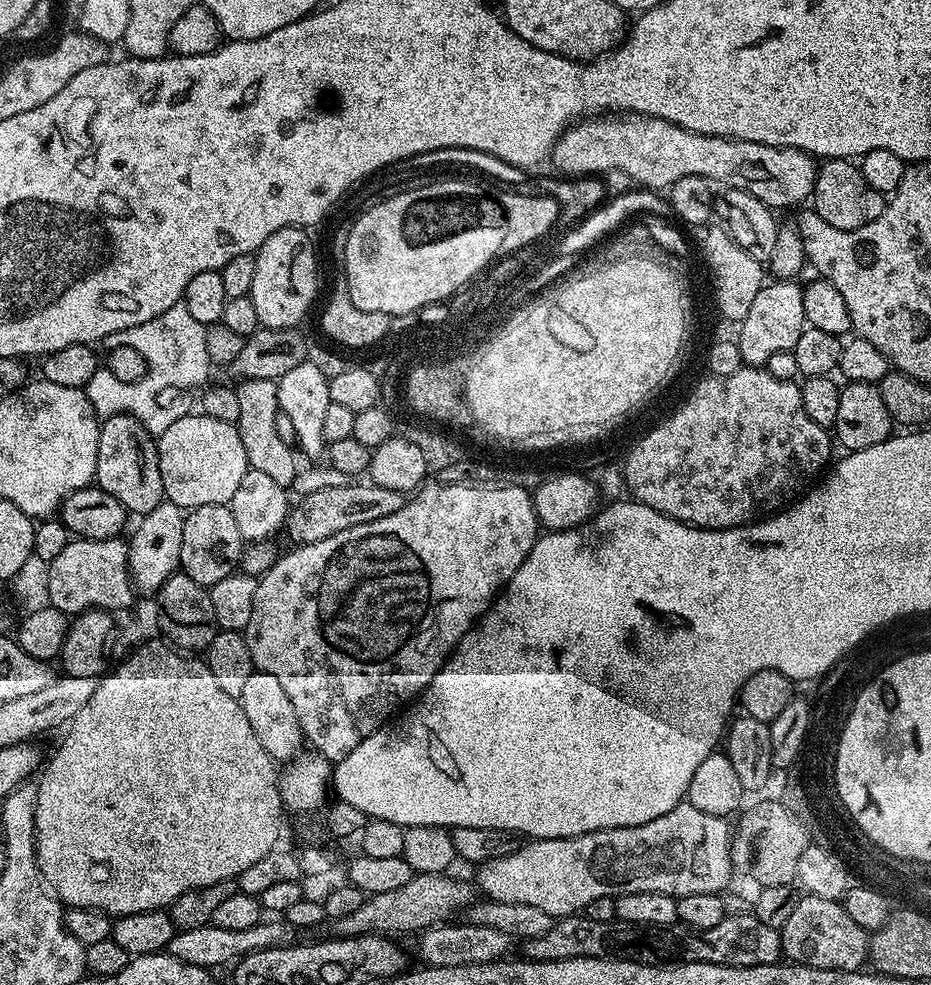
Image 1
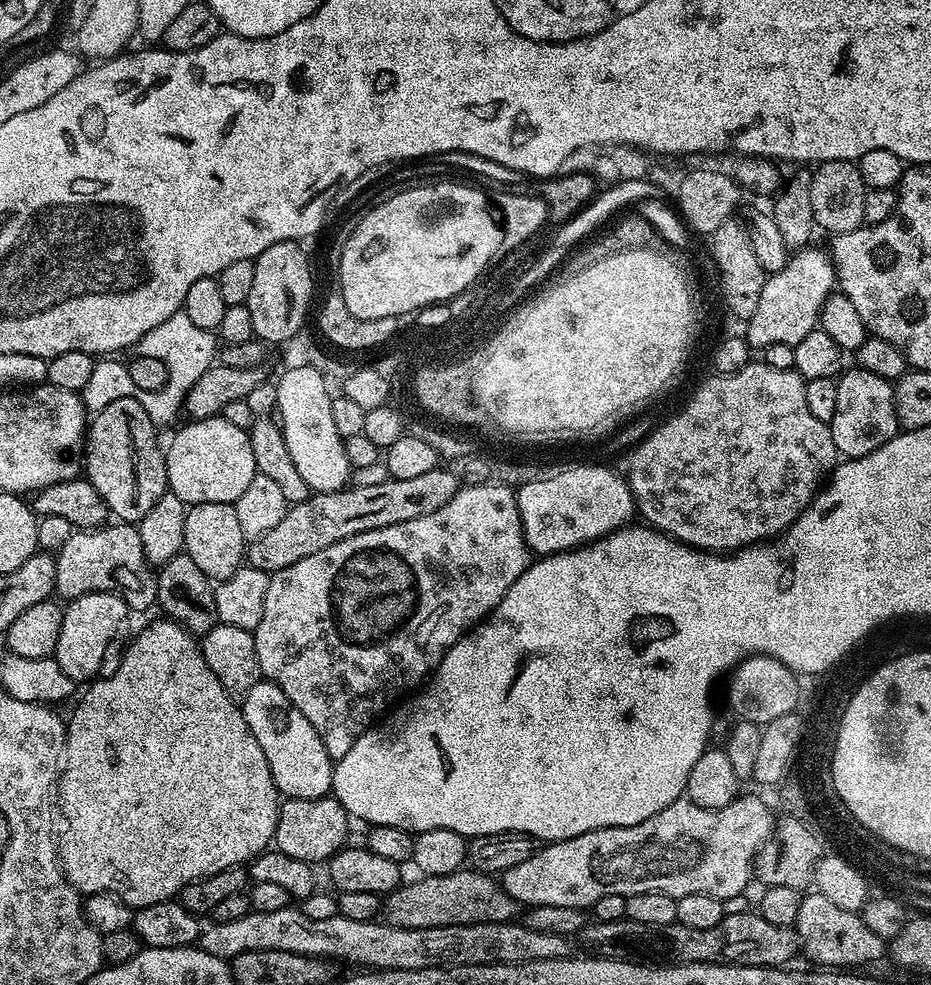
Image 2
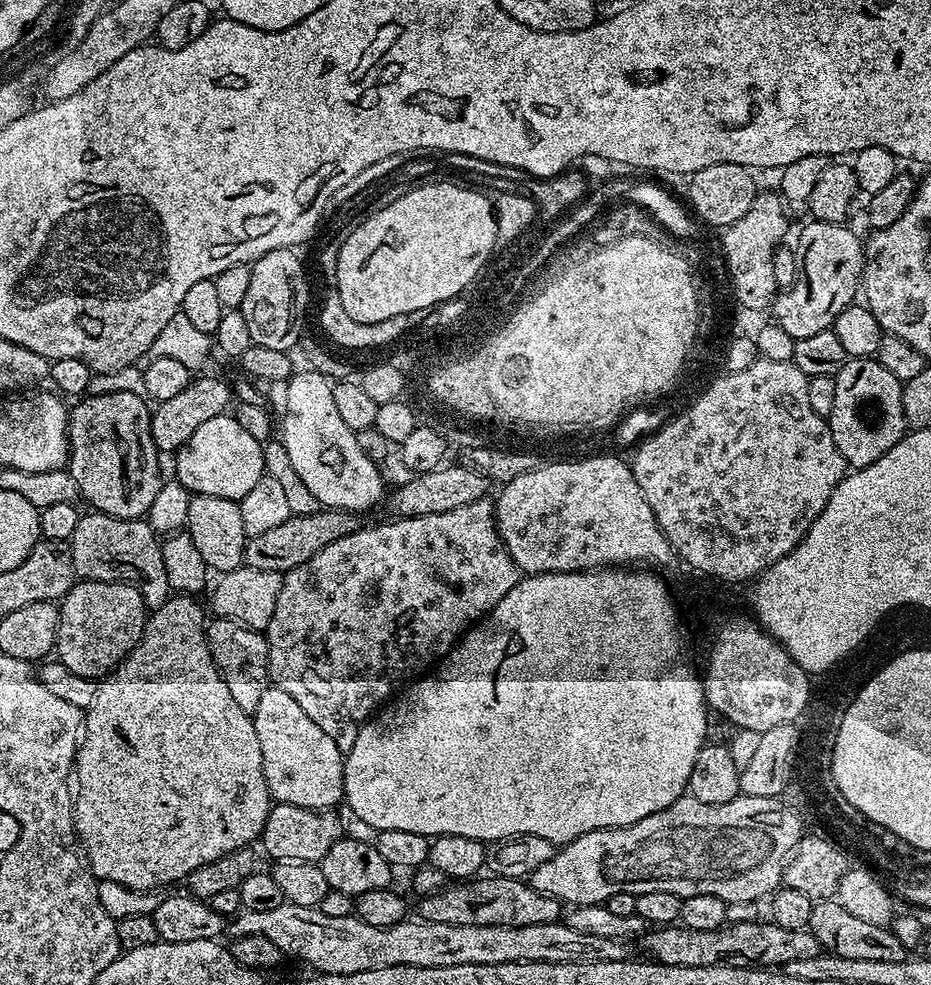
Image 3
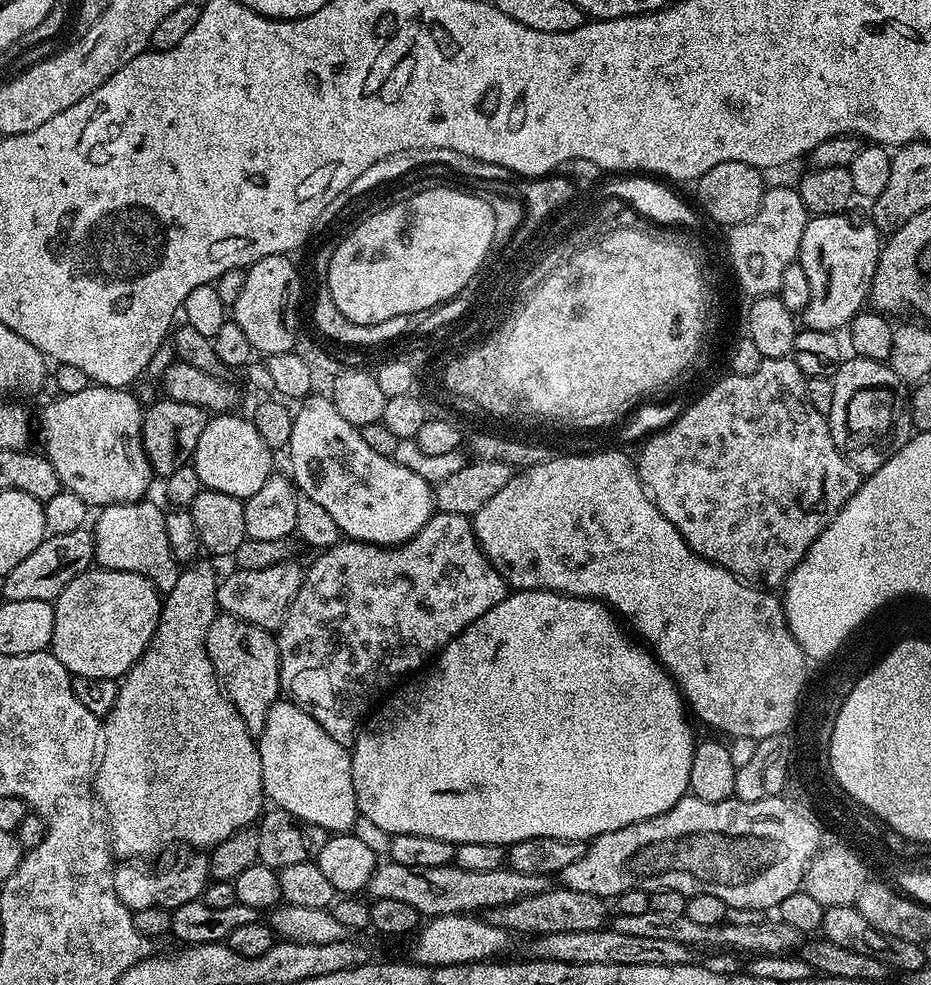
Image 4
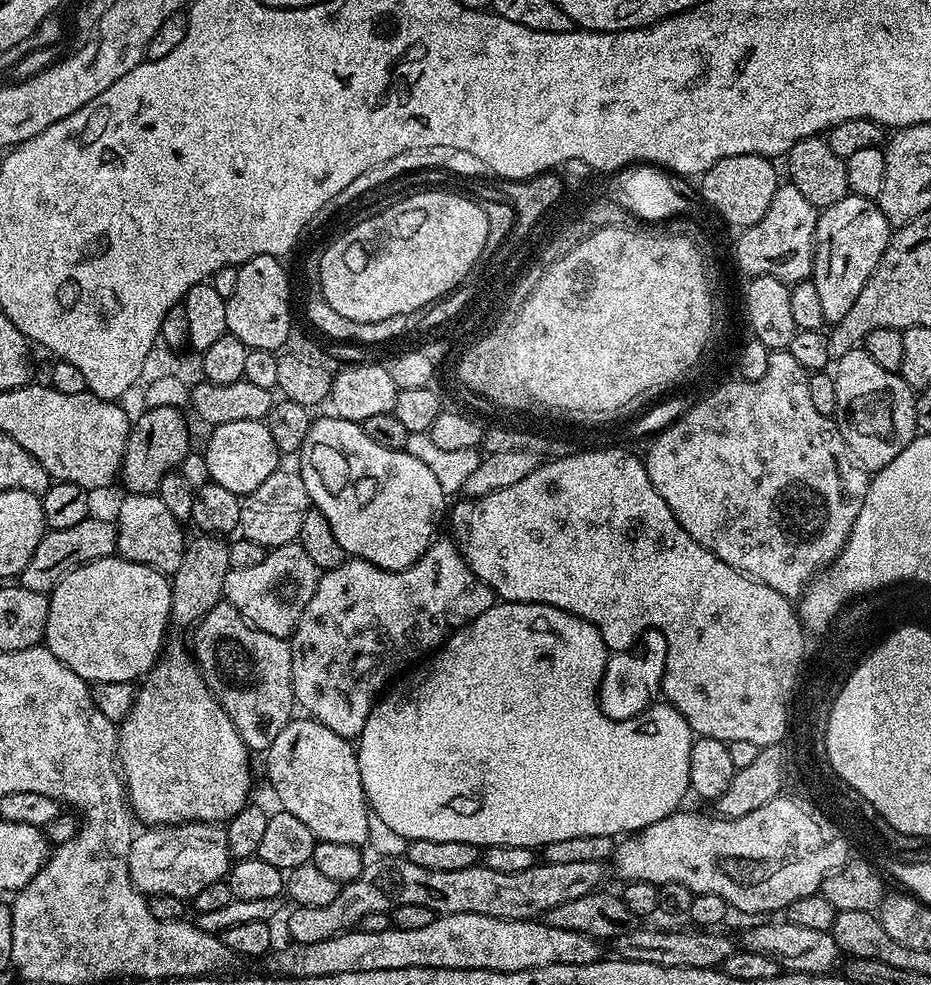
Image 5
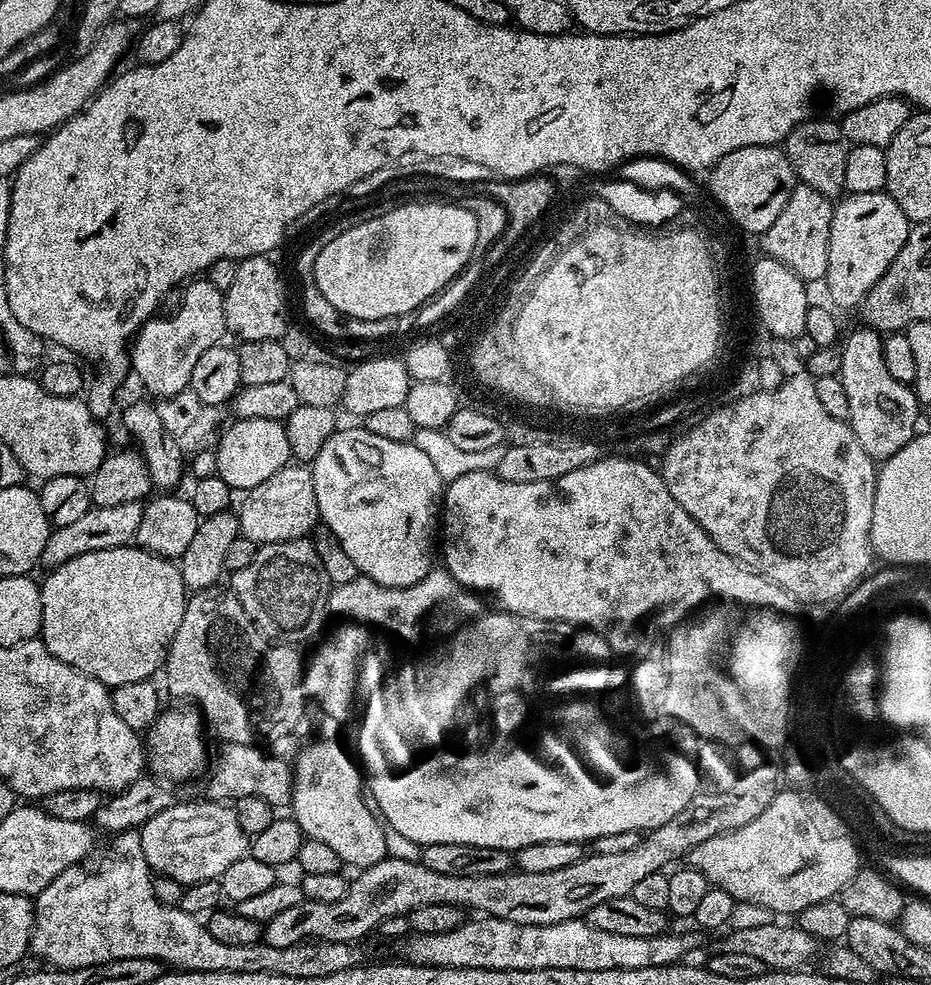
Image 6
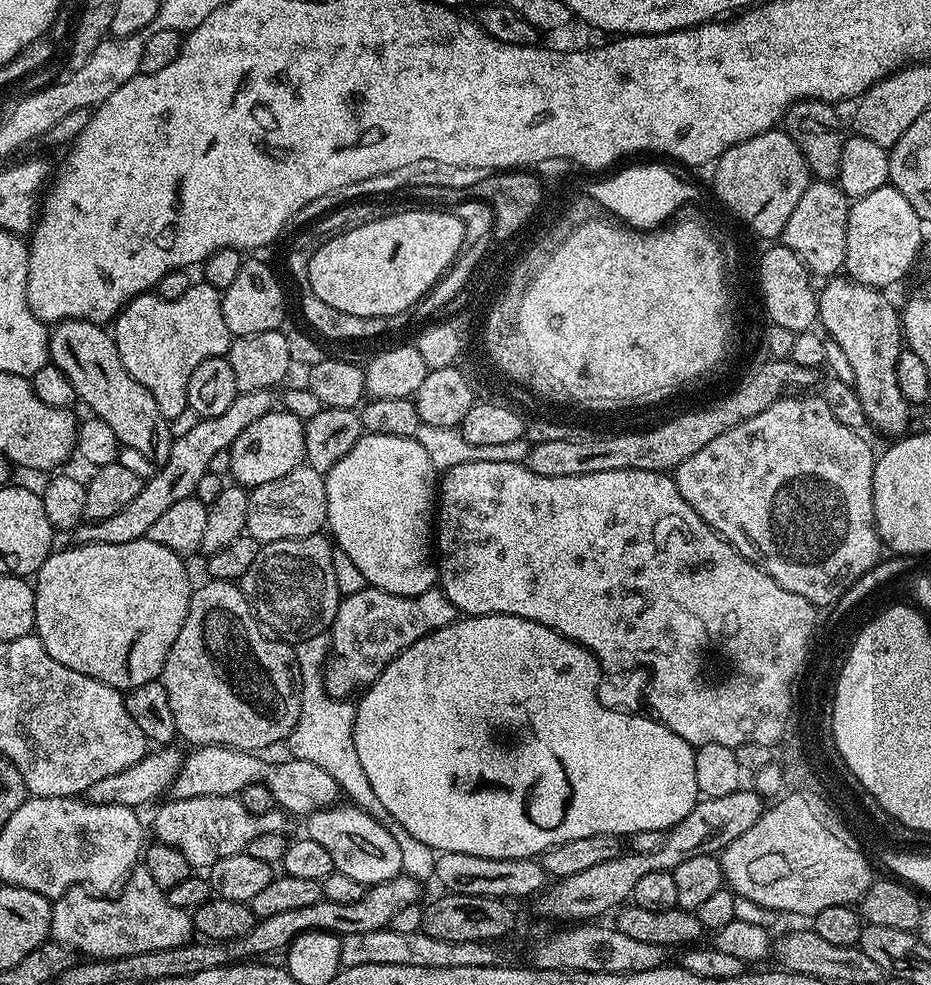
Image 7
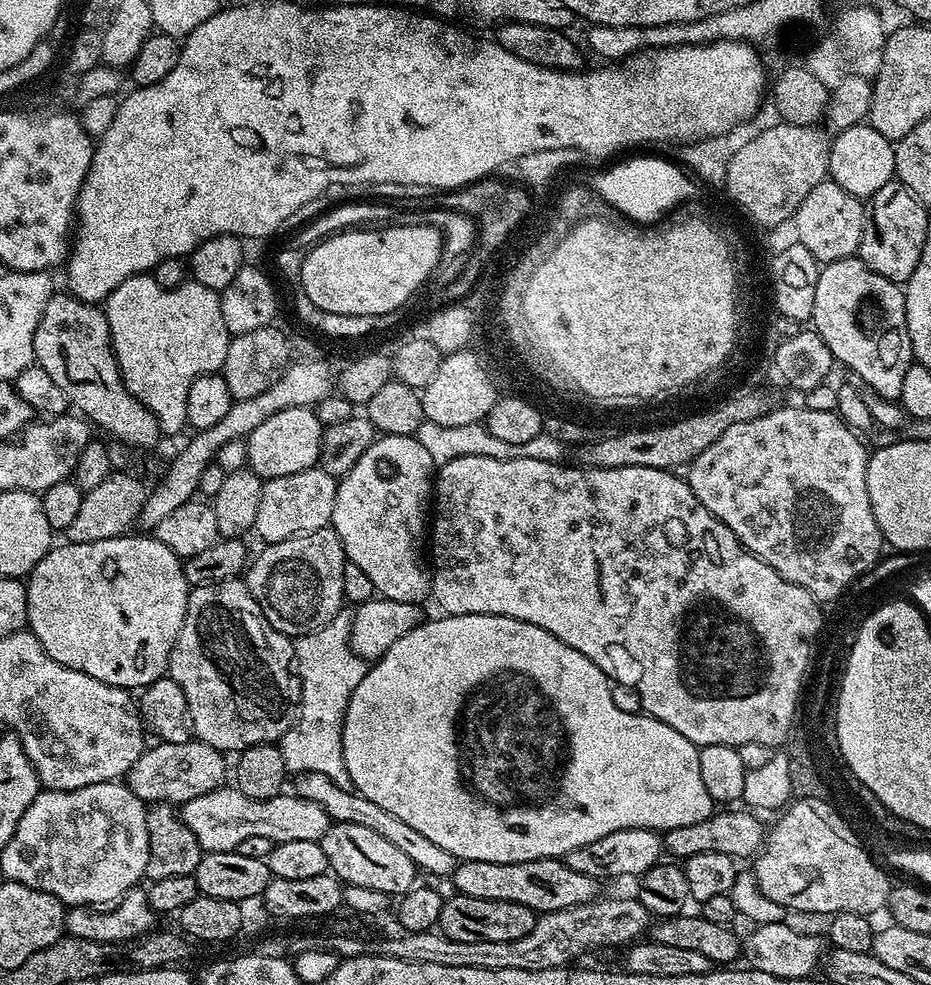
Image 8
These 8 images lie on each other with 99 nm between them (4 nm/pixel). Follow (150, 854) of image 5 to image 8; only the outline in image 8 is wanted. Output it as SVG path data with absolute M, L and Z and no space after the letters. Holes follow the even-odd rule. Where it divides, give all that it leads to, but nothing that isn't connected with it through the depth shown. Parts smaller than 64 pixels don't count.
M221 786L215 788L210 794L198 794L198 798L190 798L190 802L186 802L179 809L179 813L186 826L190 826L194 838L198 838L204 852L234 852L238 842L246 842L246 838L270 838L273 844L319 841L334 822L326 810L318 806L318 802L310 802L295 794L281 794L274 798L255 800L246 798L246 794L239 792L235 786Z

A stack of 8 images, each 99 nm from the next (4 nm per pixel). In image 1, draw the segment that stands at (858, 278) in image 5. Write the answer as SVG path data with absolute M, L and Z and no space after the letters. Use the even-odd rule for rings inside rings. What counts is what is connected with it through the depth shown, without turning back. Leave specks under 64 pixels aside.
M773 279L765 283L762 290L758 290L758 298L754 298L736 341L736 345L742 350L745 365L764 366L774 354L792 351L806 327L803 297L804 289L796 280Z

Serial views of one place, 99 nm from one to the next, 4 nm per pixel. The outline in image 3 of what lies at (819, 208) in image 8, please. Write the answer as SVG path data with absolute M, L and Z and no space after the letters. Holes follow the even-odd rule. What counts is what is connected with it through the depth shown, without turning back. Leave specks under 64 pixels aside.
M757 191L754 202L746 214L742 214L739 223L735 223L728 232L723 244L727 245L728 260L733 269L733 279L740 300L751 308L771 309L772 301L778 295L778 285L774 278L774 254L785 243L784 235L788 232L789 213L786 211L779 191Z

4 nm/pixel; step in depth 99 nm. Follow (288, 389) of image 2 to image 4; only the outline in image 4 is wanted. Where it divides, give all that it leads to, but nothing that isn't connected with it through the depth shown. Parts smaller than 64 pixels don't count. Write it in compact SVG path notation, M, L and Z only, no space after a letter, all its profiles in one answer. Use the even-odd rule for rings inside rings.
M327 396L307 397L295 409L290 430L290 442L286 449L288 460L292 463L291 479L303 495L310 497L322 506L338 522L341 533L347 539L360 540L364 544L383 544L395 546L404 544L434 515L434 488L426 483L414 470L406 470L406 466L398 466L398 462L390 456L378 454L366 446L359 428L355 428L334 406Z

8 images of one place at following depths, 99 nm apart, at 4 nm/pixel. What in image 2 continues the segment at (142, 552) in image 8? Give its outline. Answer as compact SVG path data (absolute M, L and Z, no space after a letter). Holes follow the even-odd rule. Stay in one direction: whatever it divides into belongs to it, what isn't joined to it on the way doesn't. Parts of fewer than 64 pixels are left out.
M91 592L67 601L63 609L62 631L58 633L54 659L58 666L62 666L65 674L70 674L72 680L91 681L101 671L99 668L108 656L108 647L115 642L120 627L127 622L128 616L130 617L128 603L114 592Z

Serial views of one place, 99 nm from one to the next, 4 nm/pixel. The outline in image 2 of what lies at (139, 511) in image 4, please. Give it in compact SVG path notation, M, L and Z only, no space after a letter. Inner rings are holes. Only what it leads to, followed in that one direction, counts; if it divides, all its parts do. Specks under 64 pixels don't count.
M108 522L98 528L86 528L73 531L66 546L55 553L56 557L56 590L57 597L64 596L65 601L78 598L91 592L114 592L121 596L133 613L144 612L156 604L156 577L153 565L149 564L142 550L142 538L139 527L132 522Z

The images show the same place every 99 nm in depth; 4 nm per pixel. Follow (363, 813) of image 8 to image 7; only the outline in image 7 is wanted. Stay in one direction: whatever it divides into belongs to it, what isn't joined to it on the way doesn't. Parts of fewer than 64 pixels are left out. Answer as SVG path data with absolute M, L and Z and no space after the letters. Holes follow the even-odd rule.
M201 744L193 747L192 752L180 761L180 769L170 789L173 800L182 798L206 798L207 796L235 796L251 784L261 784L274 794L277 805L287 812L289 817L307 818L321 808L330 808L341 799L340 787L322 770L322 766L314 766L314 762L302 762L285 758L281 764L271 764L263 760L263 755L254 752L243 752L237 748Z

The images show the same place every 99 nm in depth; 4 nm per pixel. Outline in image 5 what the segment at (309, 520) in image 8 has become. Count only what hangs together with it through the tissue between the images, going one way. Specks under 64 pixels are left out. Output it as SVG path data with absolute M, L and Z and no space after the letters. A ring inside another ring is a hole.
M277 470L258 486L249 496L240 502L239 535L250 542L258 542L265 550L271 550L299 541L302 530L302 518L306 518L310 501L306 494L306 486L302 482L299 471L284 472Z

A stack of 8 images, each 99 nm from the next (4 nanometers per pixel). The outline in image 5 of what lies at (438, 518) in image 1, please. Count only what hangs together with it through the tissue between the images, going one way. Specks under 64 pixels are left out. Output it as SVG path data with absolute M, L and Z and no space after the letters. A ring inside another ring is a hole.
M451 538L433 539L432 545L418 560L401 572L379 568L365 560L346 558L321 575L314 598L310 598L310 606L302 610L302 618L292 631L293 701L299 707L301 704L311 719L334 730L334 734L355 741L362 734L366 718L381 695L380 687L403 664L418 659L423 652L439 649L457 628L486 614L497 600L496 593L472 573L456 541Z

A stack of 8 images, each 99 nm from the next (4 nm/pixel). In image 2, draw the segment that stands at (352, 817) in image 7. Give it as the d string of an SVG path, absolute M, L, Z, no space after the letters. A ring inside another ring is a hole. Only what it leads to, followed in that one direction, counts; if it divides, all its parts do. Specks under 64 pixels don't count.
M263 678L257 680L256 684L250 686L250 690L244 693L242 707L246 726L250 726L250 734L254 734L254 738L258 738L258 746L262 746L262 754L266 754L270 774L276 783L276 791L280 793L281 797L317 800L332 792L334 762L330 758L322 738L318 738L318 730L314 730L314 726L310 726L306 714L302 714L302 710L298 710L298 706L294 706L294 702L290 702L290 698L286 698L286 694L277 684Z

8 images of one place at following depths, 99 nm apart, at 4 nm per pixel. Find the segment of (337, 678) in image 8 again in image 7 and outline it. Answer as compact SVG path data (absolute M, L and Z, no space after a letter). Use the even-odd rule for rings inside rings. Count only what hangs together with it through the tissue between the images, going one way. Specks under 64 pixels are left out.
M324 634L311 636L299 641L295 645L295 650L298 691L300 693L300 713L298 714L298 722L292 727L292 733L290 733L286 741L286 747L292 751L289 752L291 759L314 762L314 766L322 766L322 770L326 770L326 774L330 774L330 778L334 778L334 782L340 787L341 793L345 797L349 796L352 799L349 801L355 807L373 816L382 826L386 826L386 830L390 830L390 834L396 832L394 842L400 840L400 844L404 844L404 848L412 848L412 856L416 856L416 844L412 844L411 834L388 813L386 806L382 806L382 801L379 800L378 794L374 794L374 786L370 786L370 778L366 778L366 770L362 770L362 766L358 762L358 754L354 746L354 734L352 733L356 725L356 704L351 699L332 696L324 687L323 671L330 659L329 637Z

